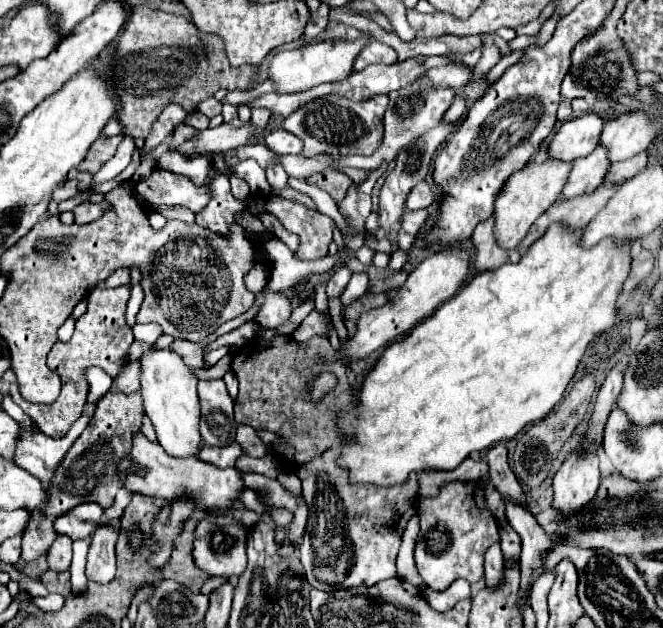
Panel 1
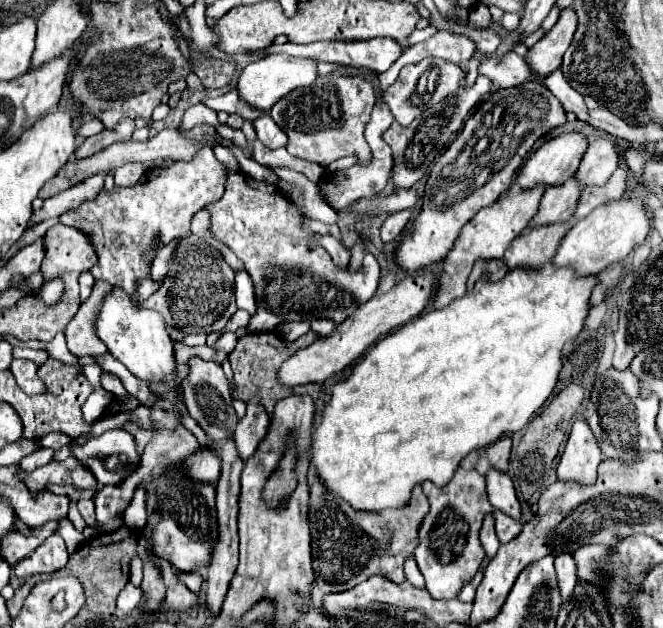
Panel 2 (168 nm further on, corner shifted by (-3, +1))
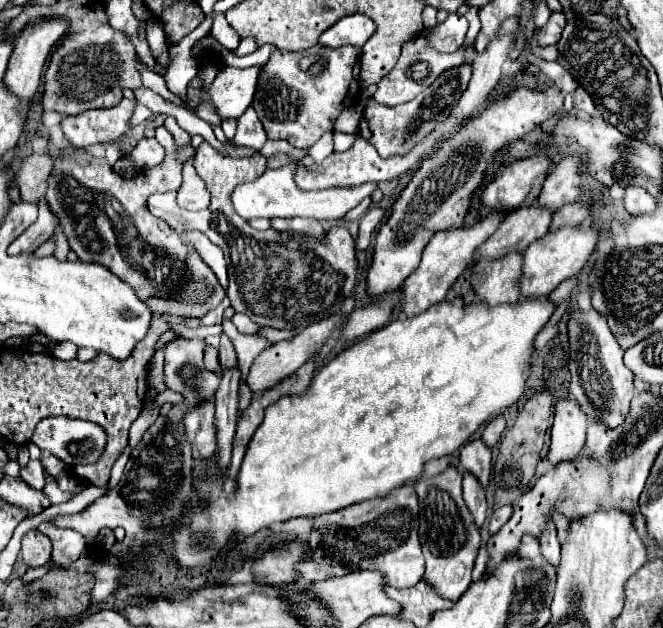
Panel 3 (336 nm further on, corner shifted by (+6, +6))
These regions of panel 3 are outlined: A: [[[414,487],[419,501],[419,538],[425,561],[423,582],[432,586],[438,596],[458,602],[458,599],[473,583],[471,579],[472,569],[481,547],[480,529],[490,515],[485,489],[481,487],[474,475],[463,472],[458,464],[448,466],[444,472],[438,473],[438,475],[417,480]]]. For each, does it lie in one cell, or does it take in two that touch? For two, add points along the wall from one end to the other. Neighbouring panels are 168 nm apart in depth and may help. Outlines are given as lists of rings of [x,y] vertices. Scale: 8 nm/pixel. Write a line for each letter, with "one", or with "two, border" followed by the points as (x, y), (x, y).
A: two, border (464, 472), (462, 478), (462, 497), (465, 507), (473, 519), (473, 523), (479, 530)

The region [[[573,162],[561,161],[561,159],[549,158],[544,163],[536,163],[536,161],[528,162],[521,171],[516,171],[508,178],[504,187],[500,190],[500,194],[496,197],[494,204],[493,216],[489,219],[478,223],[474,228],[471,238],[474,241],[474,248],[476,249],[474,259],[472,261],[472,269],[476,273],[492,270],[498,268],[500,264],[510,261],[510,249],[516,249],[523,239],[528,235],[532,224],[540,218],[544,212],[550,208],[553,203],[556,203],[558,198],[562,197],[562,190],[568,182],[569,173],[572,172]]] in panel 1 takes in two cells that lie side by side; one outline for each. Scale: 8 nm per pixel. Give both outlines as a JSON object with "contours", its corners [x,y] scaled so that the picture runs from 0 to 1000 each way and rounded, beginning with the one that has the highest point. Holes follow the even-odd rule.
{"contours":[[[[828,252],[821,260],[796,258],[786,272],[778,272],[766,283],[745,325],[747,363],[745,371],[751,390],[760,396],[778,396],[796,374],[802,357],[821,338],[848,314],[848,303],[863,274],[864,258]]],[[[739,344],[733,352],[721,355],[715,363],[710,379],[715,384],[718,401],[712,416],[712,428],[718,435],[751,427],[754,420],[769,416],[769,398],[751,390],[745,363],[745,344]]]]}

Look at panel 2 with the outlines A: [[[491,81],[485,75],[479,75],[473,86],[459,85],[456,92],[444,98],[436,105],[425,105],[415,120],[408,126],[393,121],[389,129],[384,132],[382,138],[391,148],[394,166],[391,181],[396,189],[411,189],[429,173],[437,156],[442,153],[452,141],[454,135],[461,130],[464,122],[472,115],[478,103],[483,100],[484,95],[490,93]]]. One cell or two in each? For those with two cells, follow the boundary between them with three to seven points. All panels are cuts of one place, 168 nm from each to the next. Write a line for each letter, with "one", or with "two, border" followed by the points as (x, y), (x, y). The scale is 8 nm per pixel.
A: one

